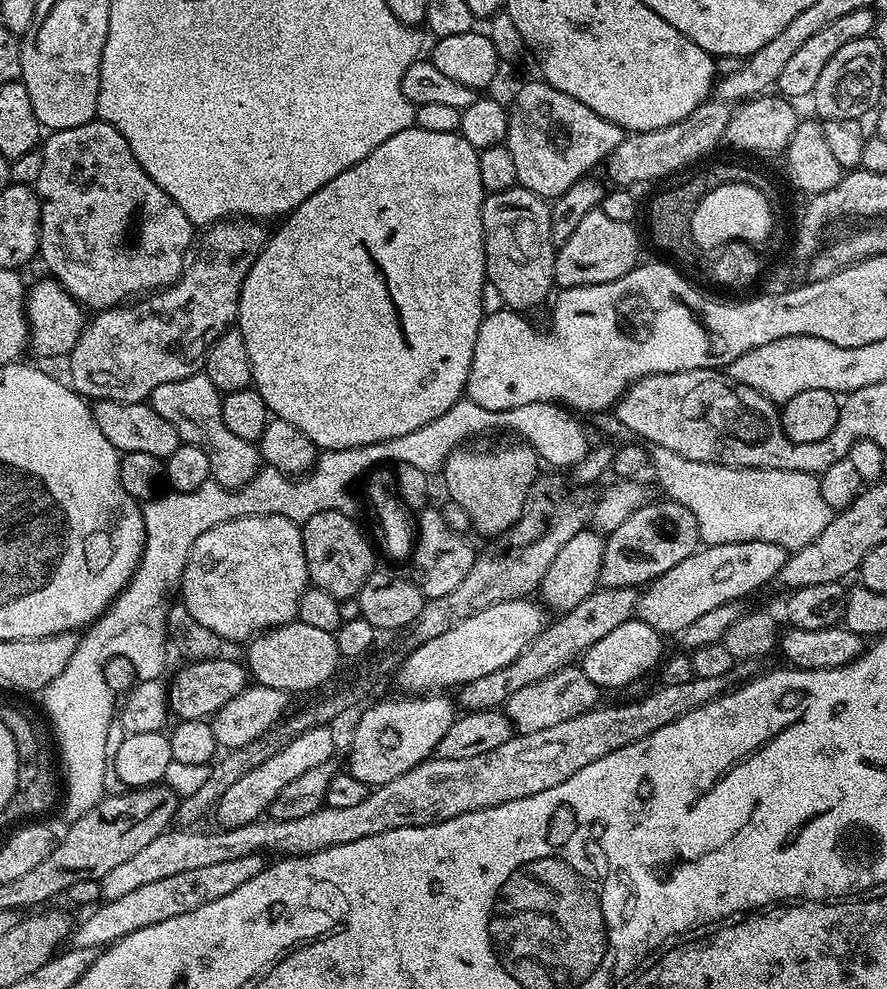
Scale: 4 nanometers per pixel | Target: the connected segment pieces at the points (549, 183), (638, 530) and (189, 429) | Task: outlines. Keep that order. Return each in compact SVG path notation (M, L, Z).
M535 79L517 90L516 101L508 108L506 143L514 158L517 185L551 202L566 194L574 182L585 179L595 164L603 165L626 133L614 122L594 114L590 106L582 106L578 98Z
M667 498L660 499L653 504L644 504L641 508L633 507L630 518L626 518L626 522L622 522L622 526L618 526L613 532L607 533L600 571L600 584L603 587L639 589L647 586L662 574L666 574L666 570L678 566L682 558L690 558L690 554L694 554L701 547L698 522L694 522L694 514L690 514L690 510L686 510L686 506L678 502Z
M203 374L187 376L178 382L165 382L150 397L152 408L176 428L181 441L198 446L210 458L212 479L224 488L241 488L260 472L260 449L251 440L237 438L222 422L222 393Z

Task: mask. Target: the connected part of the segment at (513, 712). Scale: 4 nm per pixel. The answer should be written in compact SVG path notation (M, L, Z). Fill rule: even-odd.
M569 666L550 674L550 678L542 678L542 682L534 682L534 686L522 686L515 694L510 694L508 703L502 711L519 734L535 734L538 730L547 730L549 726L558 726L558 722L566 722L578 714L588 711L602 696L601 689L596 687L579 666Z

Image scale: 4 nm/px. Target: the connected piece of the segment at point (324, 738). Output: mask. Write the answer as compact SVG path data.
M328 726L311 728L300 734L298 738L286 742L282 750L270 754L266 762L254 766L250 774L242 774L242 778L238 778L238 782L234 782L234 786L230 786L230 790L226 790L226 794L222 794L222 798L214 805L214 817L216 816L217 822L220 823L217 825L221 829L237 828L261 819L274 802L274 798L278 798L279 792L290 781L301 774L306 774L306 770L311 770L312 767L319 766L320 763L331 760L337 755L335 753L336 736L331 732L332 730Z

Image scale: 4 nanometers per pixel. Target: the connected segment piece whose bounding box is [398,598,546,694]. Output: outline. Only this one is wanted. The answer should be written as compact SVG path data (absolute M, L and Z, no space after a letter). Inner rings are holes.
M532 598L498 602L494 606L486 606L486 610L478 610L478 614L466 618L466 622L458 622L454 630L446 630L446 634L438 634L438 638L430 638L430 642L422 642L422 646L409 651L398 669L400 684L404 687L401 689L408 694L440 694L466 682L474 682L474 678L482 678L482 674L510 666L510 662L514 662L514 658L518 658L518 654L522 654L522 650L526 650L530 642L534 642L534 638L538 638L538 634L546 626L544 616L546 617L545 609Z

